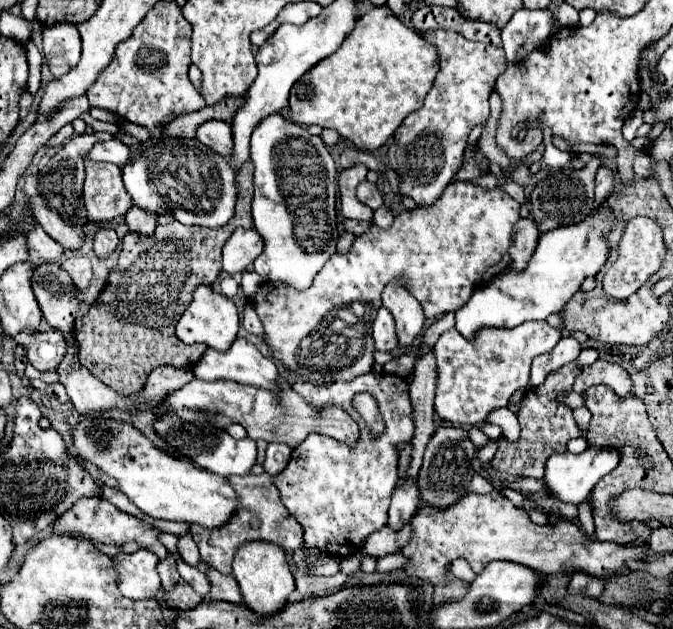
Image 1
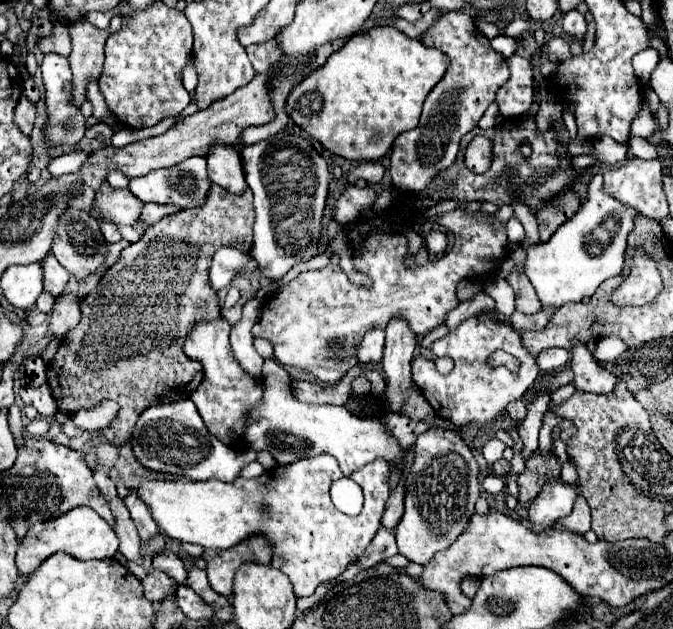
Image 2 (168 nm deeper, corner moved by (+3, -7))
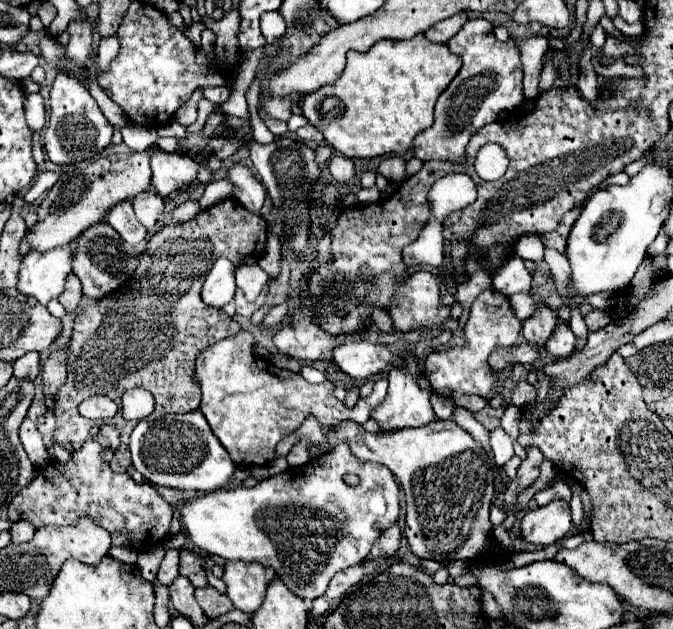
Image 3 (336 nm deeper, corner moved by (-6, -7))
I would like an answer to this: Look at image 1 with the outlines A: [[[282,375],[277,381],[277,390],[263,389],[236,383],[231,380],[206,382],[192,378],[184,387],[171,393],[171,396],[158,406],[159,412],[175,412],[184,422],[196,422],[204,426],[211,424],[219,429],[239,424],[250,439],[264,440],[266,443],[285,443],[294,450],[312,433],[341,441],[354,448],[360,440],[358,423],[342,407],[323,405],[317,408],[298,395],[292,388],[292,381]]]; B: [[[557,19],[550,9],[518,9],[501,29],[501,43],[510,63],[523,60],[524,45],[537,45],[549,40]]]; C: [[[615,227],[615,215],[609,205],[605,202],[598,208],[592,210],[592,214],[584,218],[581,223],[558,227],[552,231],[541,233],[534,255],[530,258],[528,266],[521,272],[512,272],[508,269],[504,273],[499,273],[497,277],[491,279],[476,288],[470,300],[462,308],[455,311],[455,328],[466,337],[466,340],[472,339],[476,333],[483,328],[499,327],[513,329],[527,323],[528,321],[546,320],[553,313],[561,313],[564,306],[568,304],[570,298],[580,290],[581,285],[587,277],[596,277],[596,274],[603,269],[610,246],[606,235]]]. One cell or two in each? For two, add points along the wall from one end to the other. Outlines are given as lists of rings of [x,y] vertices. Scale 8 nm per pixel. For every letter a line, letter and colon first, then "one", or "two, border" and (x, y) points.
A: one
B: one
C: one

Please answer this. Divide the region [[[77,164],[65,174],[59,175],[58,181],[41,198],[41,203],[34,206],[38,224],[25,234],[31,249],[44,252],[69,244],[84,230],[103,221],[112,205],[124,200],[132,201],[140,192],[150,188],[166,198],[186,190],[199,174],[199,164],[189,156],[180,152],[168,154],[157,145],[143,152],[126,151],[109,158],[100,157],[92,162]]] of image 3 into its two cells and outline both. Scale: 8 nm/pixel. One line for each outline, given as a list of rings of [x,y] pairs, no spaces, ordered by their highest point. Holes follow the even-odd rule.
[[[153,145],[150,147],[151,188],[162,197],[187,189],[197,179],[199,164],[180,152],[168,154]]]
[[[150,149],[143,152],[126,151],[109,158],[100,157],[92,162],[77,164],[59,175],[58,181],[41,198],[41,203],[34,206],[38,224],[25,234],[31,249],[44,252],[69,244],[84,230],[103,221],[112,205],[124,200],[132,201],[140,192],[151,188]]]

